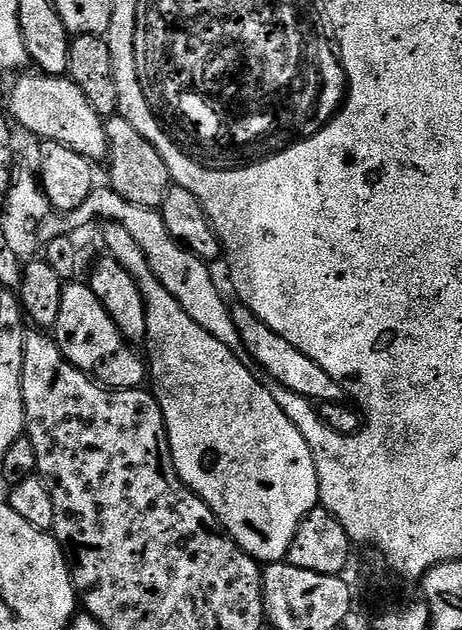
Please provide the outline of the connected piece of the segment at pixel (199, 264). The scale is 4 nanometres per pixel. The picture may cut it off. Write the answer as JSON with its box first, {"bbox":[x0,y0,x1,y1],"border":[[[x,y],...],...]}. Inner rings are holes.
{"bbox":[38,186,242,351],"border":[[[101,186],[94,189],[79,209],[69,212],[56,212],[51,210],[47,217],[38,224],[38,243],[46,246],[58,236],[71,236],[83,229],[97,218],[110,223],[119,224],[132,235],[143,253],[145,253],[150,268],[162,285],[175,298],[186,313],[193,318],[199,326],[209,330],[218,341],[224,342],[230,349],[240,351],[242,344],[237,328],[233,326],[231,311],[221,298],[215,282],[208,270],[210,268],[199,257],[192,255],[182,245],[176,243],[165,226],[162,213],[158,209],[137,206],[125,198],[121,198],[110,186]]]}

